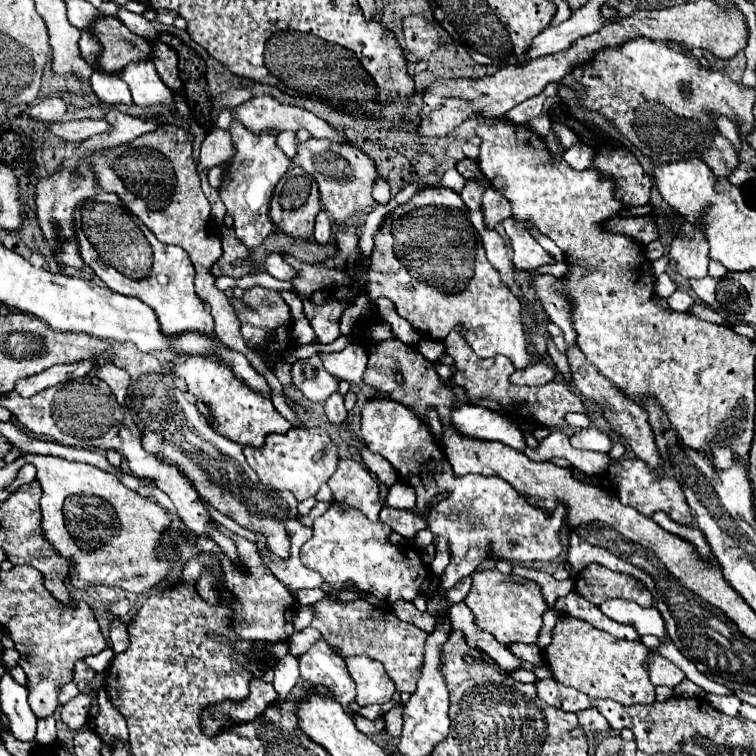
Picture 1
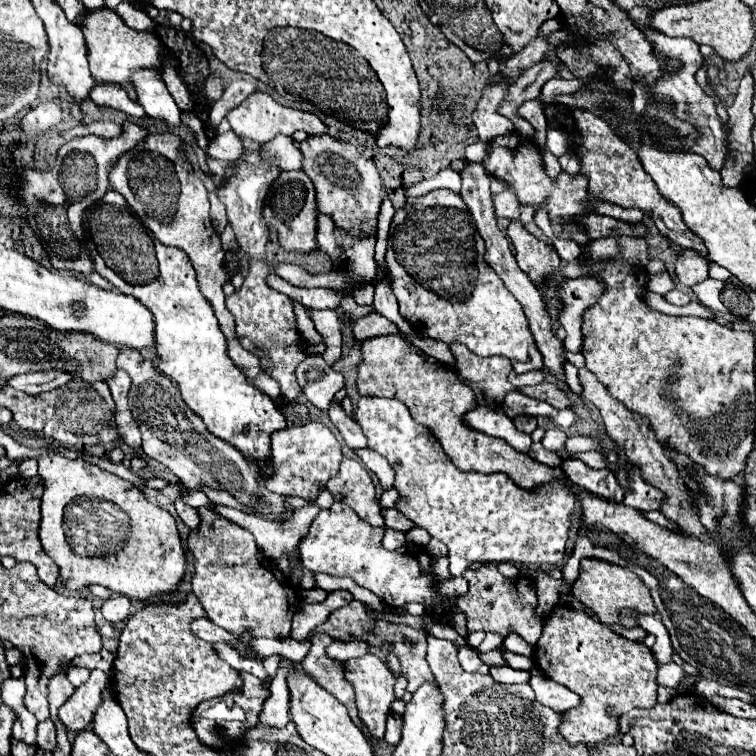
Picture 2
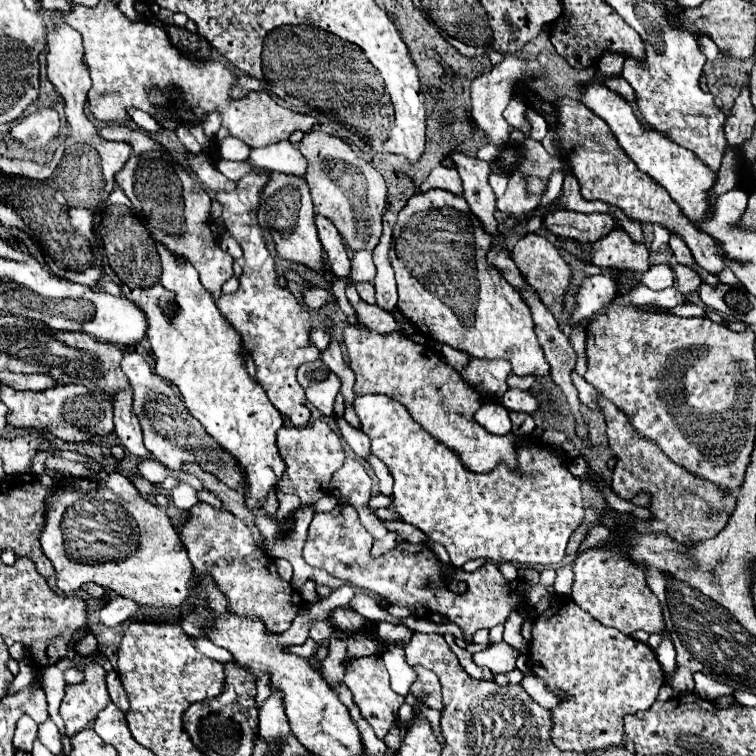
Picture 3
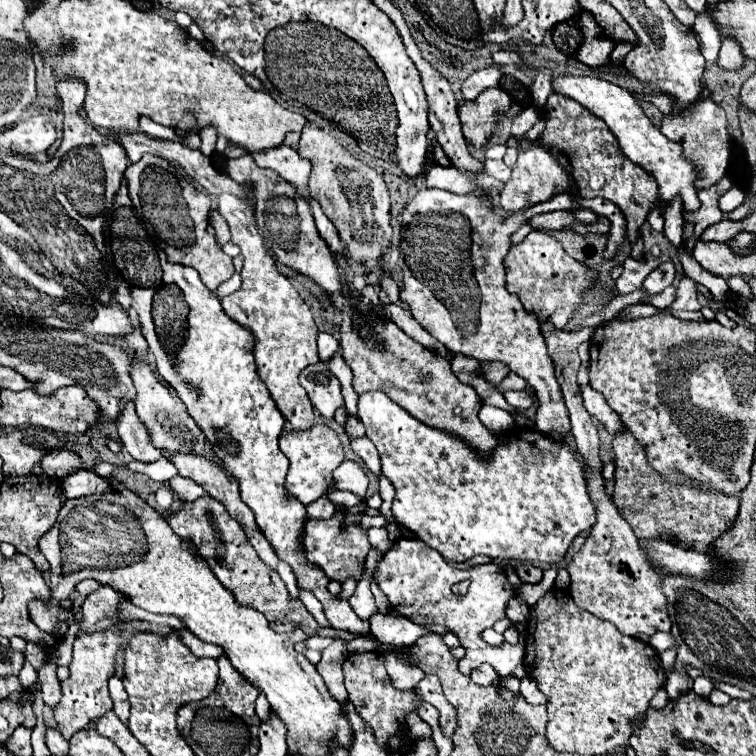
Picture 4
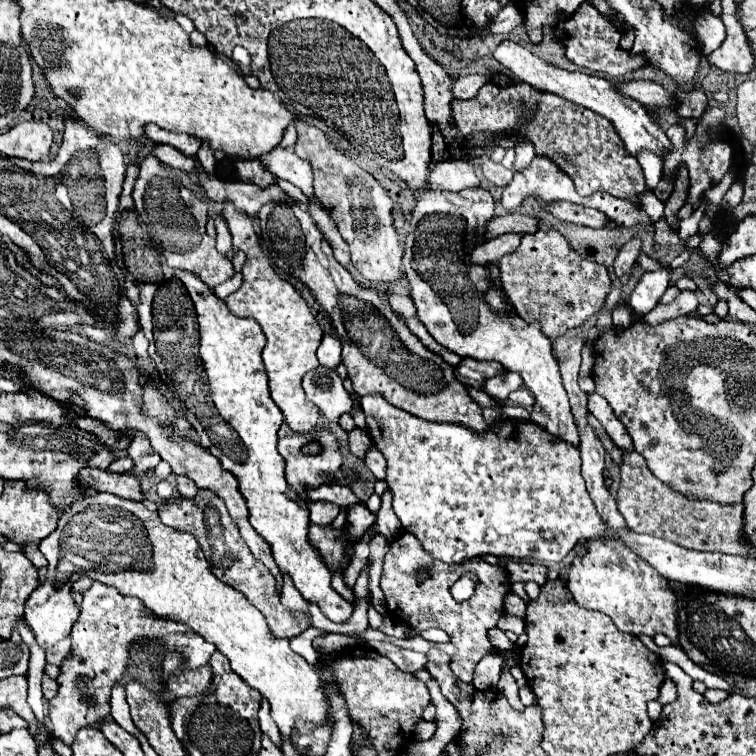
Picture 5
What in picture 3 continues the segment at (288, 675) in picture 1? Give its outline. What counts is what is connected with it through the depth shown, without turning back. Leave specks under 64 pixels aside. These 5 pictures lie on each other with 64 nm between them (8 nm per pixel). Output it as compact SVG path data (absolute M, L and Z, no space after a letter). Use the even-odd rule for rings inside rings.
M272 692L260 708L260 722L258 722L260 730L258 730L258 734L266 738L268 748L272 752L274 752L274 748L278 748L276 740L290 732L288 720L284 716L284 704L282 702L284 700L280 700L280 692Z

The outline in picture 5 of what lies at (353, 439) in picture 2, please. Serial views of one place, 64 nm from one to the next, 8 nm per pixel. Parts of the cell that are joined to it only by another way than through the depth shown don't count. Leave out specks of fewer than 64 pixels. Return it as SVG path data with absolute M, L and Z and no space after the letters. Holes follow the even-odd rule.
M370 446L366 450L366 458L364 458L368 470L378 478L378 480L384 480L386 478L386 460L384 456L378 452L376 446Z

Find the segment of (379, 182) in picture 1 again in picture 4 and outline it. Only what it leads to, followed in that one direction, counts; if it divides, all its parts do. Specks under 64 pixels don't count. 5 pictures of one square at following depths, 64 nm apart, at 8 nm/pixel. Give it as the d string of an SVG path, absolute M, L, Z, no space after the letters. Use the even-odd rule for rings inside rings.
M384 272L380 278L380 302L382 304L390 304L394 300L398 300L398 284L392 280L390 272Z

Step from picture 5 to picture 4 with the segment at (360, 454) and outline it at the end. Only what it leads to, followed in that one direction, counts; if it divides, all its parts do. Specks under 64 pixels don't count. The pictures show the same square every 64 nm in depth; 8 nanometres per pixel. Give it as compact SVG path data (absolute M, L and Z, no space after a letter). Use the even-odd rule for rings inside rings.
M348 414L347 416L348 420L345 426L345 430L349 438L357 438L360 436L365 435L365 427L362 424L362 422L354 417Z

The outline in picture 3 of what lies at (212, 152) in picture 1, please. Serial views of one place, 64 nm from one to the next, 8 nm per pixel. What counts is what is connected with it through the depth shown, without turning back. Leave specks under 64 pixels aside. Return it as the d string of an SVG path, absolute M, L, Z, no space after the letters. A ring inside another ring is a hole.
M226 136L222 142L218 142L216 150L218 156L226 160L248 160L248 152L250 152L250 148L242 140L236 140L234 136Z

